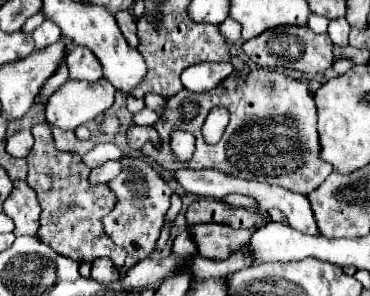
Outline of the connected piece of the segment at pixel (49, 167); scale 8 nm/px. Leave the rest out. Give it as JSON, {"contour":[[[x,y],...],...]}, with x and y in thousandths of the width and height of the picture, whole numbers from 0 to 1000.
{"contour":[[[124,416],[86,429],[92,497],[76,517],[76,625],[103,652],[114,693],[103,801],[124,814],[151,855],[200,882],[249,889],[265,868],[297,868],[324,909],[341,882],[341,848],[319,841],[276,774],[281,720],[297,720],[314,693],[314,666],[292,625],[249,625],[238,611],[243,564],[232,564],[205,517],[173,517],[146,497],[141,436]]]}

